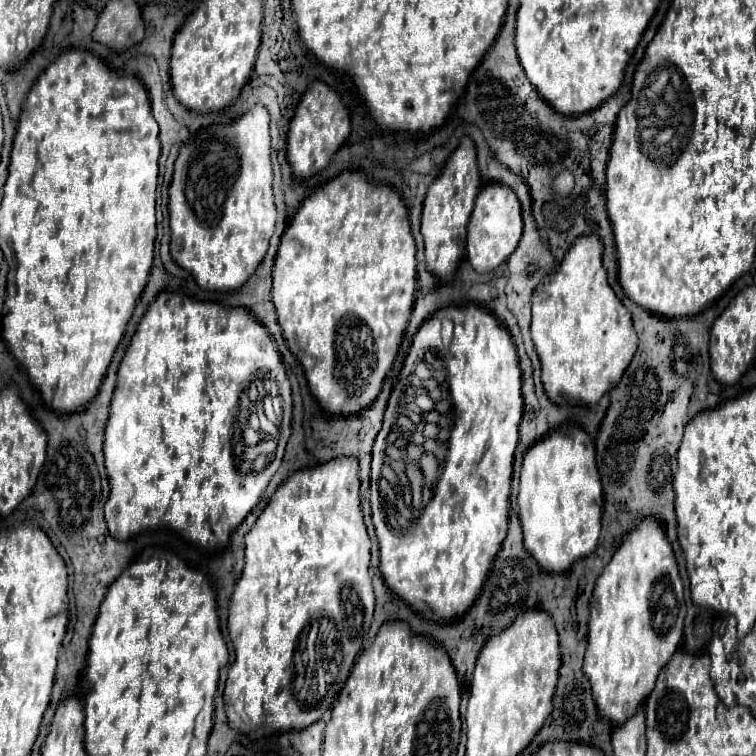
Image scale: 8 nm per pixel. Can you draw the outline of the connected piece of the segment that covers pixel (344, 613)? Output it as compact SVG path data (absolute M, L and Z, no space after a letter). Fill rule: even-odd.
M352 457L344 459L332 459L324 465L316 465L310 469L300 469L294 475L290 475L272 495L268 507L258 517L252 531L246 535L246 565L242 571L242 577L238 579L234 593L230 597L230 609L228 609L228 631L230 639L236 649L236 661L232 663L228 671L228 681L224 689L224 705L226 705L226 717L228 723L240 733L244 733L250 739L268 737L274 731L300 731L308 725L314 725L322 719L324 711L332 707L334 699L338 697L338 691L344 687L344 681L348 679L348 673L352 671L352 665L362 651L364 635L370 629L372 615L374 615L374 591L370 581L370 539L366 533L366 525L362 519L360 509L360 479L358 479L358 461Z

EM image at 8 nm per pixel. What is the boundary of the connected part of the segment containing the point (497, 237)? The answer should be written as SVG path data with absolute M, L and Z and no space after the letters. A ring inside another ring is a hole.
M490 183L490 185L482 187L478 193L478 199L476 199L476 207L472 211L470 223L468 223L466 251L468 251L470 265L478 273L486 273L486 271L496 269L504 261L508 261L508 257L514 253L514 249L520 243L522 227L524 227L522 207L520 207L516 193L512 193L512 189L508 189L506 185L500 185L500 183Z

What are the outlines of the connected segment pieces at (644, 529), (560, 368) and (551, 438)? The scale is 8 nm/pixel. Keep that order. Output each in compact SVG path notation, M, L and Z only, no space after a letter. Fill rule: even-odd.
M644 519L622 539L612 561L598 577L590 601L590 631L582 669L592 685L600 717L612 727L628 721L652 693L658 673L682 641L684 617L682 579L672 547L662 525Z
M578 237L556 275L546 277L534 291L532 341L542 363L544 391L556 405L566 399L598 405L628 369L638 349L638 337L628 309L608 285L598 237Z
M580 427L570 429L570 439L562 431L552 431L542 441L534 443L524 455L520 473L520 493L518 493L518 517L524 531L524 549L536 557L538 565L546 573L566 573L578 559L588 557L598 543L602 527L602 485L594 461L594 443L588 433Z

